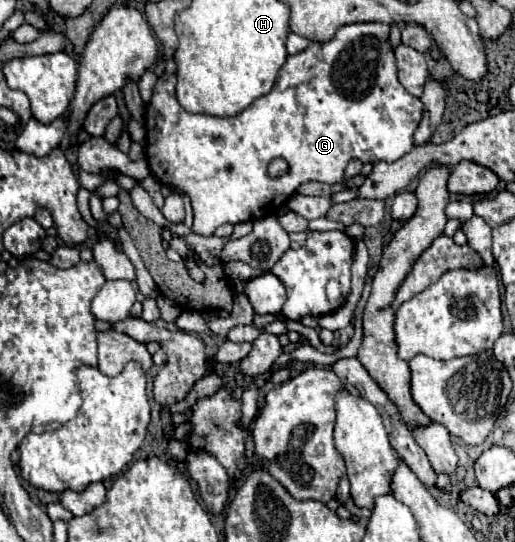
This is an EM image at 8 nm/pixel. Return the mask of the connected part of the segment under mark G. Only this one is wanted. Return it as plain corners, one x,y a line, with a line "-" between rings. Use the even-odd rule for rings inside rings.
379,22
345,24
329,42
311,42
303,52
287,56
271,92
235,116
219,118
183,110
175,96
175,82
175,74
163,74
155,84
153,100
145,112
145,158
151,174
159,182
175,186
191,198
195,214
193,232
201,236
211,236
215,228
225,222
237,224
275,216
305,182
343,182
343,170
351,158
371,164
379,160
395,162
413,148
413,134
423,114
421,100
409,94
397,80
395,54
389,44
389,24
-
273,158
285,158
289,162
285,176
267,176
267,164

